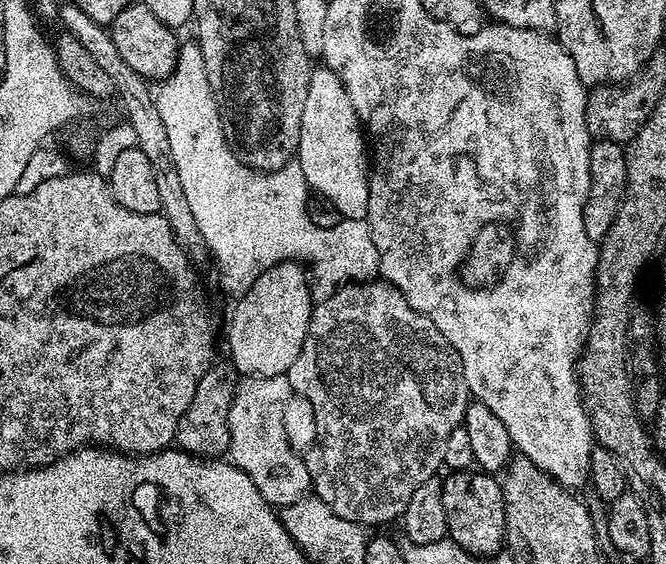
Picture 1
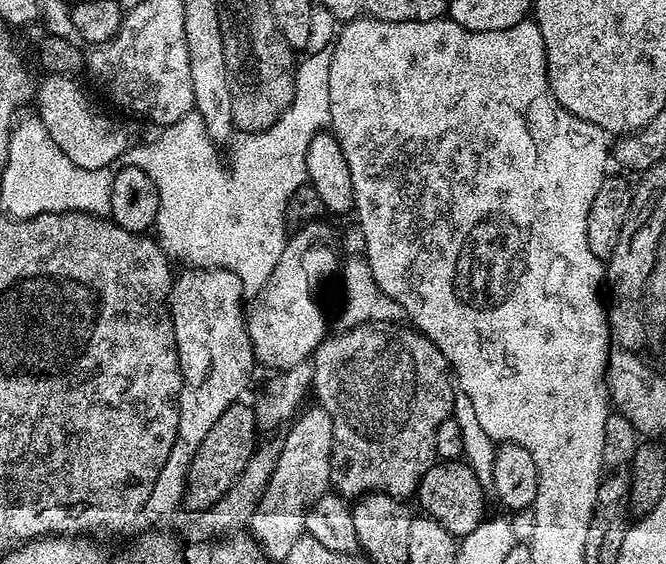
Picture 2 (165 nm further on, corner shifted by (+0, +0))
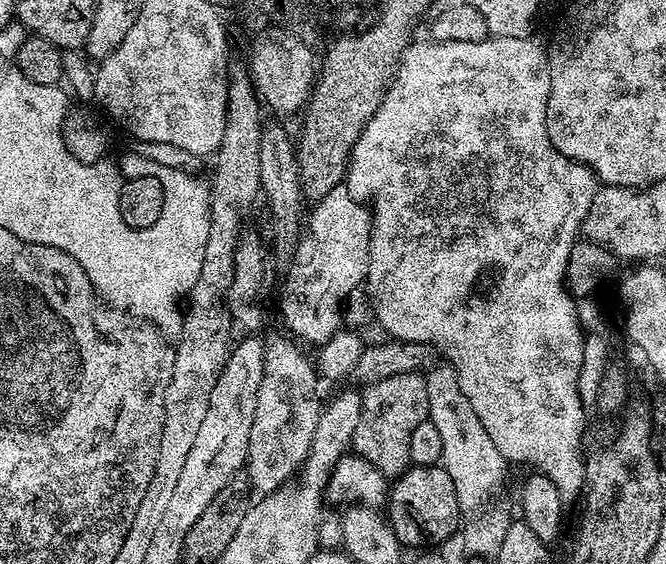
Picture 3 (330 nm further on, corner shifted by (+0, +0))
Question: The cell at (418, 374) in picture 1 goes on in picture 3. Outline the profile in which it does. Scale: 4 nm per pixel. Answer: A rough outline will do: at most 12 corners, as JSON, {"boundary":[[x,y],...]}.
{"boundary":[[426,379],[369,385],[353,451],[394,478],[428,418]]}

